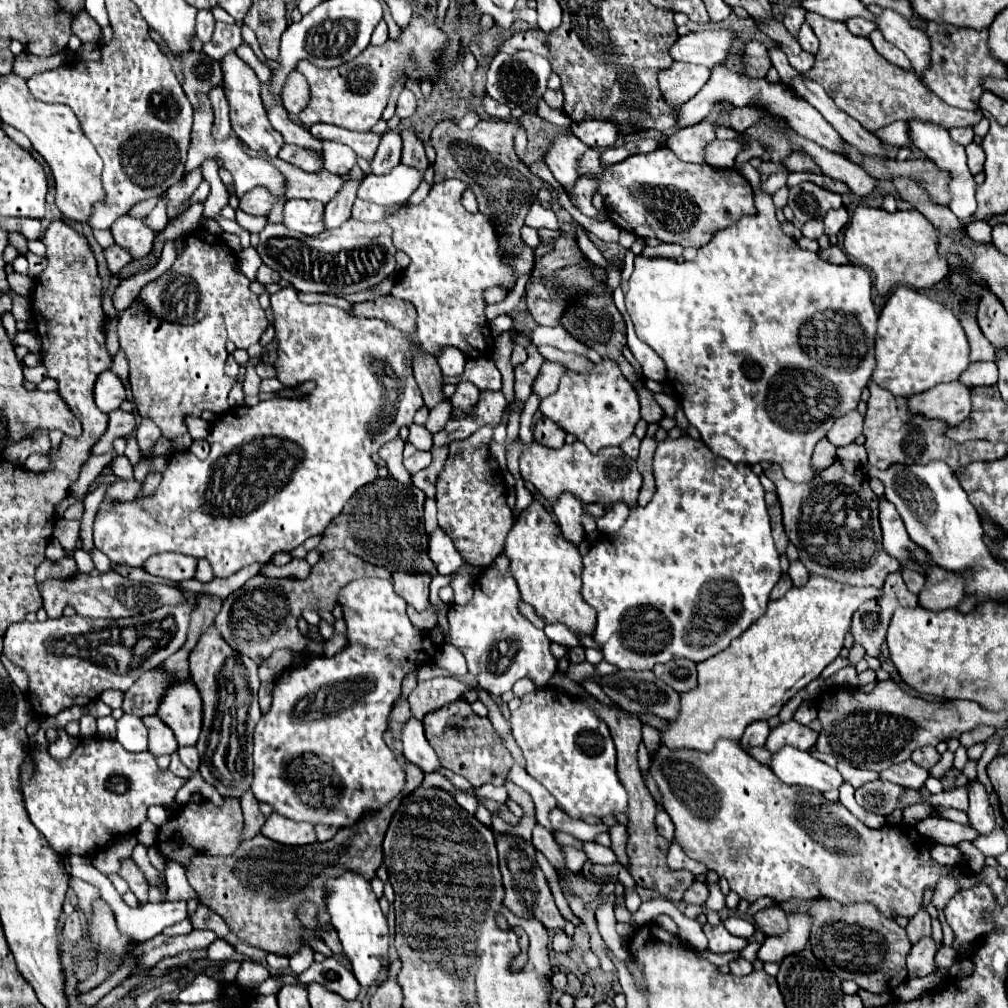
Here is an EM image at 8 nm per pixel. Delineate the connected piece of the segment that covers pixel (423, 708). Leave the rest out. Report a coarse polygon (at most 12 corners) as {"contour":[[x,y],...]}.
{"contour":[[435,677],[409,695],[411,713],[423,719],[455,699],[469,685]]}

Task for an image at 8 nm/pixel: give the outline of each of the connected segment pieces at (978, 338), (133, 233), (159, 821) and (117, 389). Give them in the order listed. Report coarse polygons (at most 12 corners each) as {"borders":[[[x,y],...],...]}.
{"borders":[[[961,313],[959,321],[971,345],[971,361],[995,361],[993,345],[977,319]],[[121,215],[111,225],[117,245],[141,259],[155,231],[145,217]],[[161,805],[149,807],[149,821],[161,827],[171,815]],[[111,371],[95,383],[95,405],[103,413],[119,409],[125,387]]]}

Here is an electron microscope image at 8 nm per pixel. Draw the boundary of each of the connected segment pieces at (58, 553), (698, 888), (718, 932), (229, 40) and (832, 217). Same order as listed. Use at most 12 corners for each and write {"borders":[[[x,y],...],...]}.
{"borders":[[[52,538],[45,550],[46,559],[58,561],[65,553],[58,540]],[[701,881],[685,891],[683,901],[703,905],[707,885]],[[723,923],[703,925],[709,951],[741,951],[747,939],[731,935]],[[217,21],[205,53],[221,61],[243,43],[239,25]],[[847,209],[825,215],[825,235],[837,235],[847,225]]]}

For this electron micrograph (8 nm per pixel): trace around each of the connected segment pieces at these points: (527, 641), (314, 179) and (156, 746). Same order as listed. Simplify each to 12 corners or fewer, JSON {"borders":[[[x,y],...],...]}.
{"borders":[[[501,553],[467,605],[449,639],[469,673],[501,696],[557,671],[547,635],[519,611]],[[273,159],[289,181],[287,199],[329,203],[345,185],[325,169],[305,173]],[[157,715],[145,717],[149,751],[155,757],[177,751],[173,731]]]}

